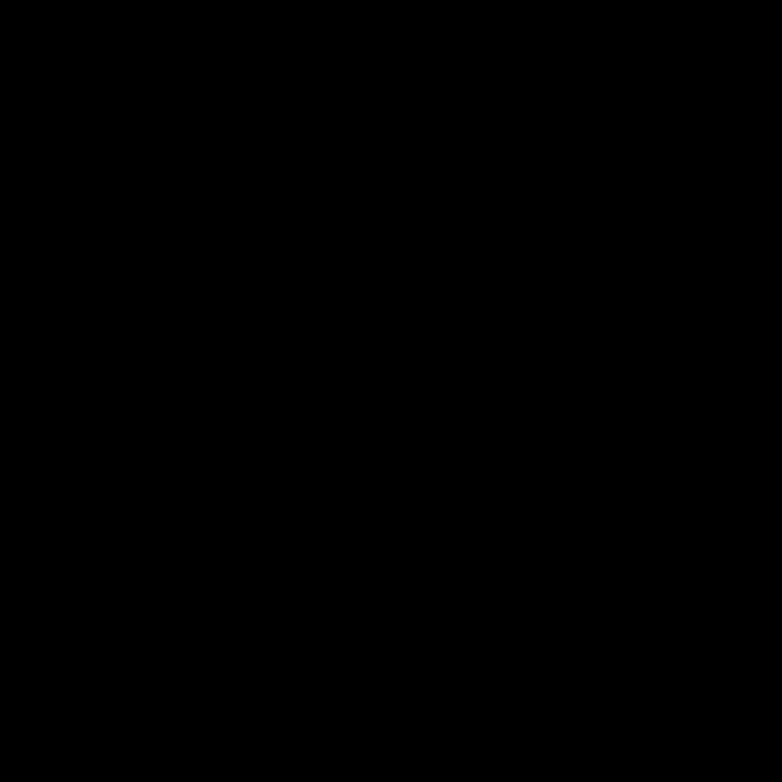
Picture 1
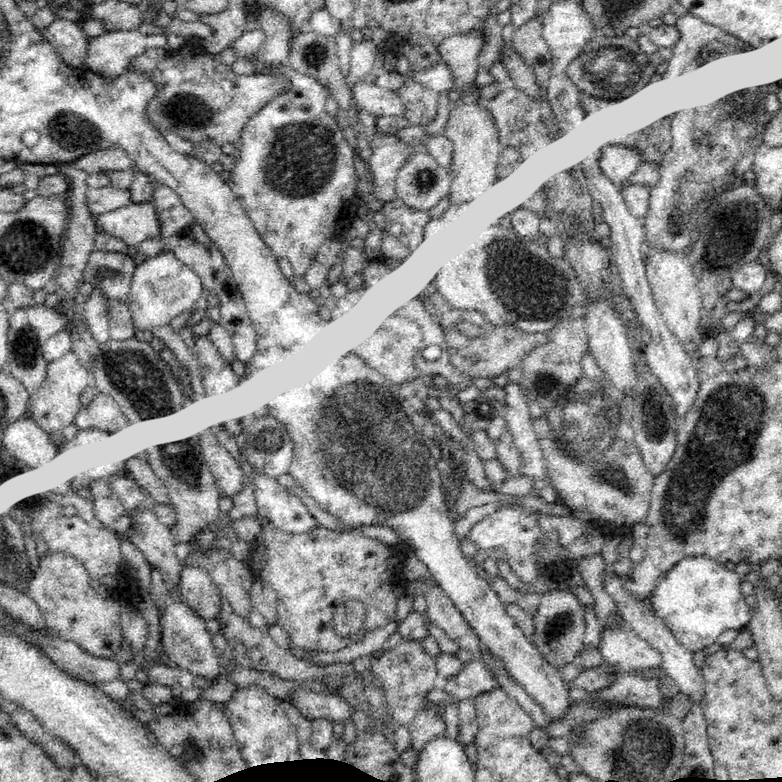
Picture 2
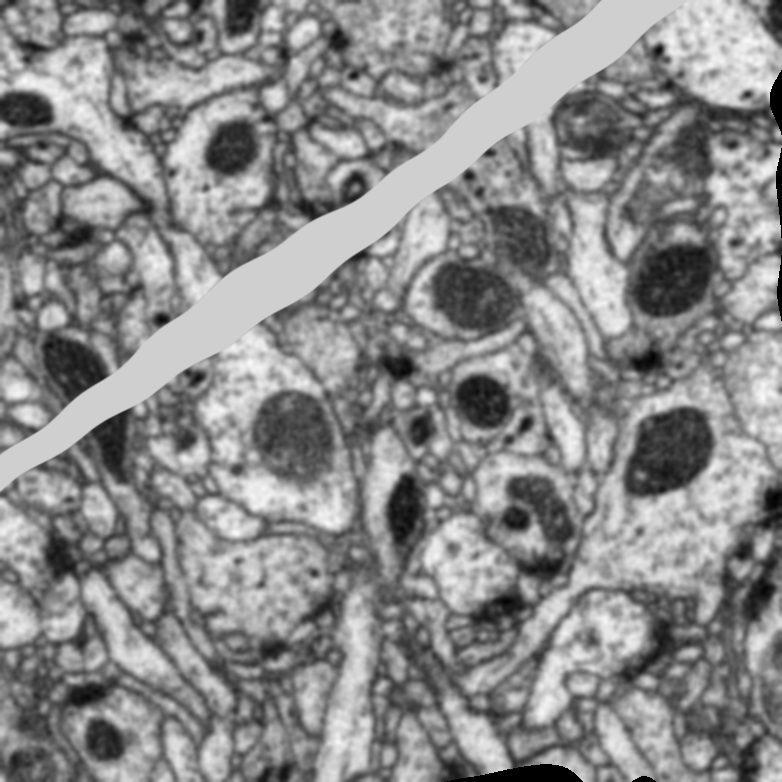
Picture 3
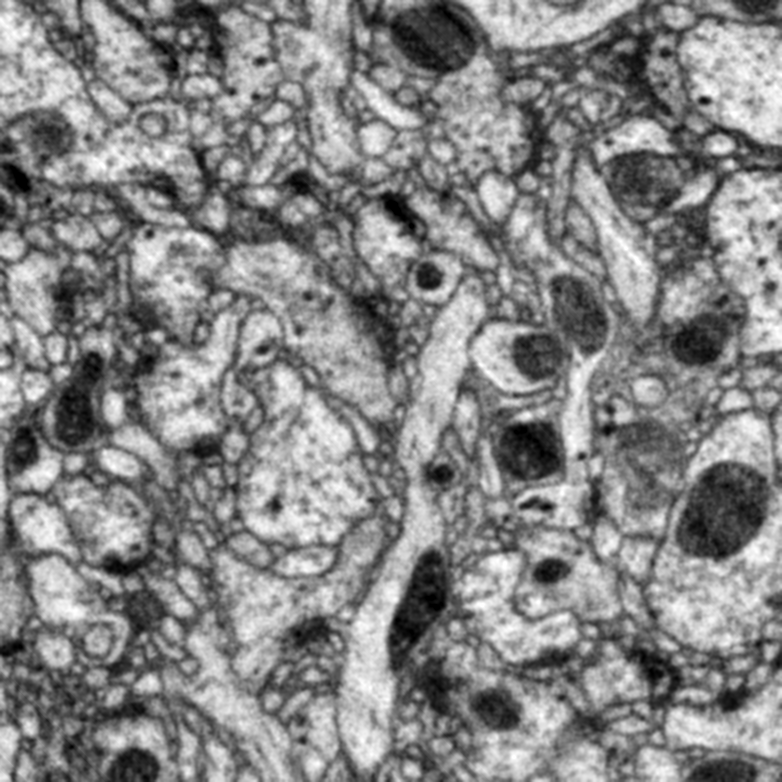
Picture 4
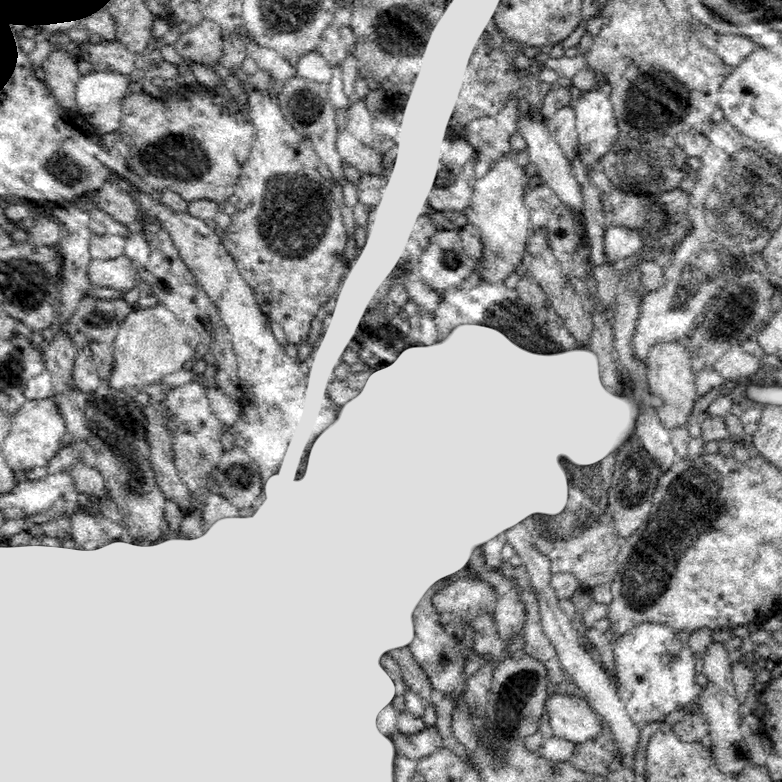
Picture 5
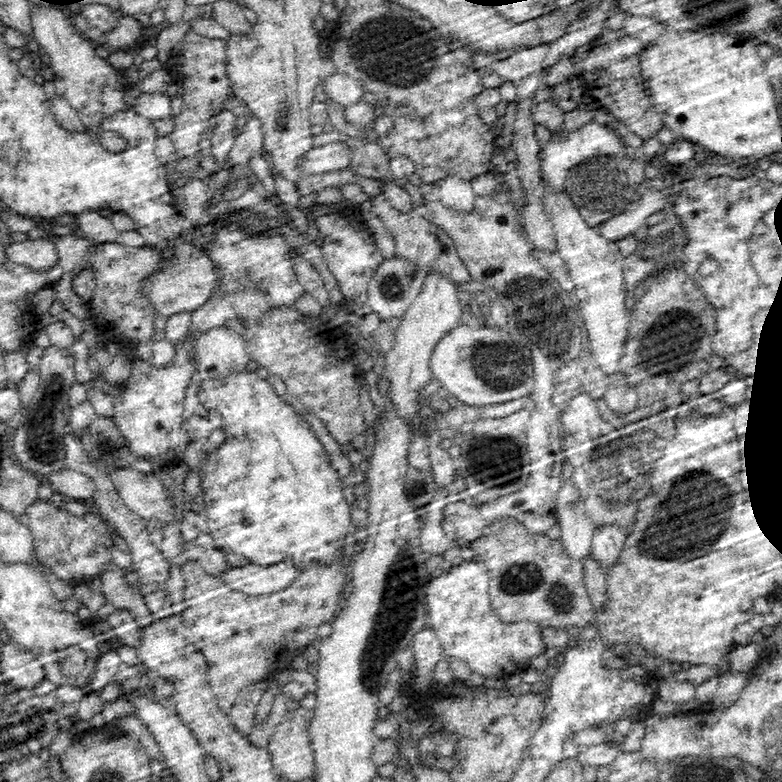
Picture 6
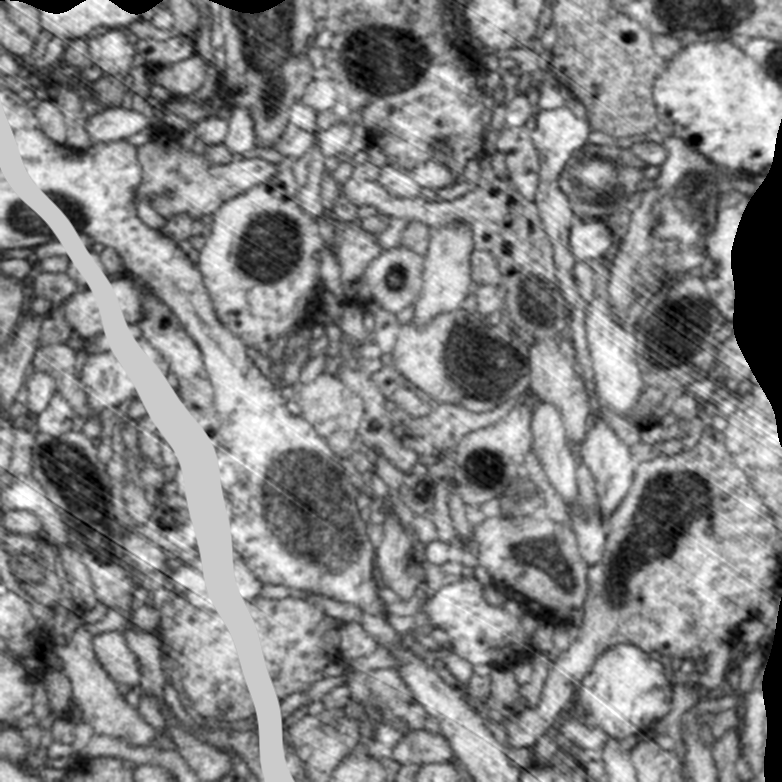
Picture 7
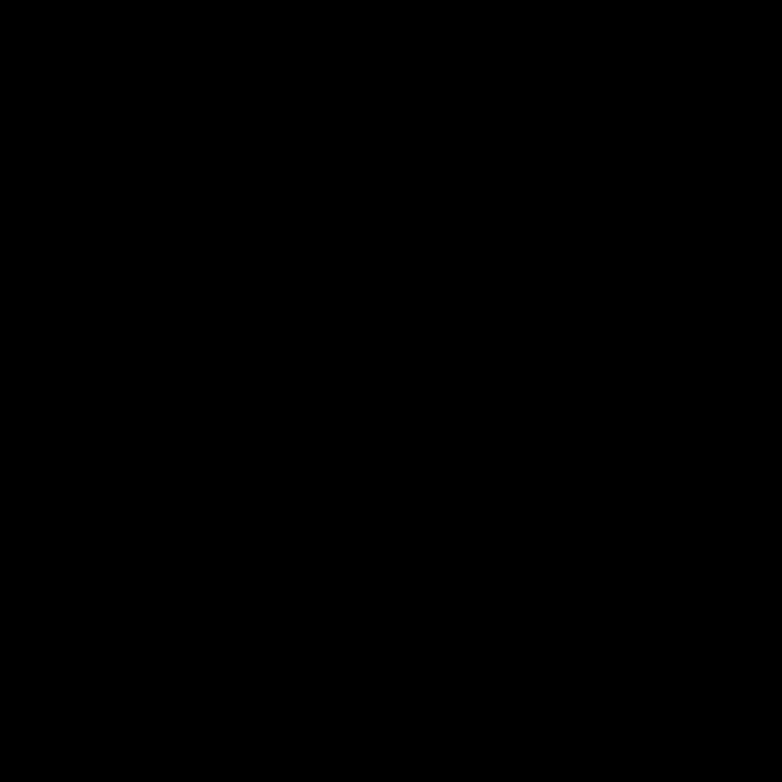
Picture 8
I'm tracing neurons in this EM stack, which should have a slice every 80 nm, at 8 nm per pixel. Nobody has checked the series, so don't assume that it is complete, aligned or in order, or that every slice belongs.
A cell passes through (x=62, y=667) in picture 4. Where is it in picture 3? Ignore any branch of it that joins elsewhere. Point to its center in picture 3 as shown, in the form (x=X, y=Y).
(x=10, y=614)

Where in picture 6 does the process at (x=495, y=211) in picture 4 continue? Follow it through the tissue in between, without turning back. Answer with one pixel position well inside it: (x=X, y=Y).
(x=458, y=194)

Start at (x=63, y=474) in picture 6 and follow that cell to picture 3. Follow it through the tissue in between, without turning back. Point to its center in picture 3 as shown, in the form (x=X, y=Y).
(x=30, y=416)

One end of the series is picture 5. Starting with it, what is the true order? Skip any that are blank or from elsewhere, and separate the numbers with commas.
5, 2, 7, 3, 6, 4

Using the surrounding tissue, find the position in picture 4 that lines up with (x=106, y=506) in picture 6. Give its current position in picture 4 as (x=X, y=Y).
(x=136, y=485)

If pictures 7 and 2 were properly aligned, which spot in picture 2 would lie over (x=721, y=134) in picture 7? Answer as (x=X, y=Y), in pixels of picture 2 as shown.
(x=736, y=10)

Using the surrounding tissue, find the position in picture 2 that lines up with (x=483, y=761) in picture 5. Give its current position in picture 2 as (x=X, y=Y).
(x=530, y=694)

